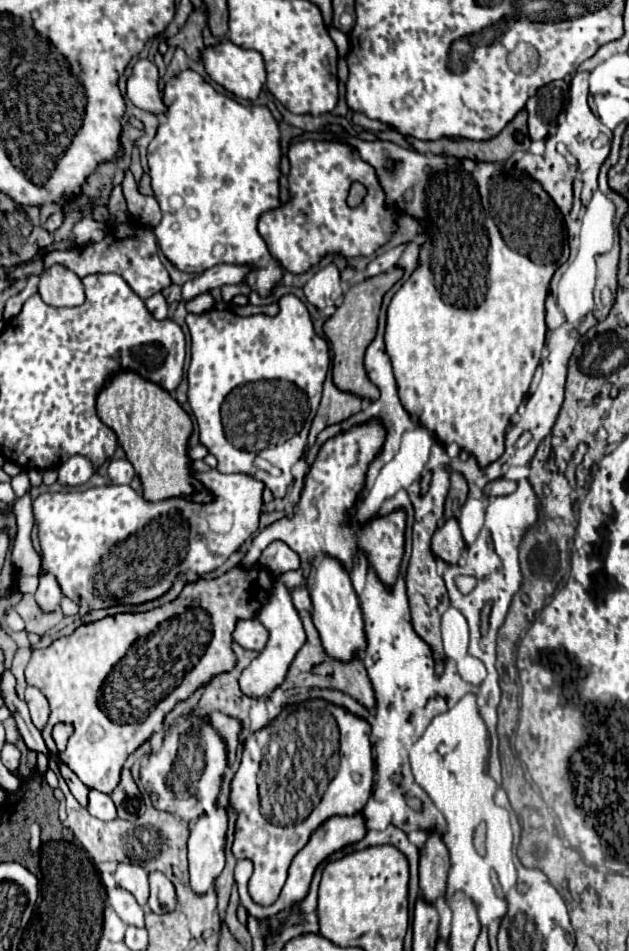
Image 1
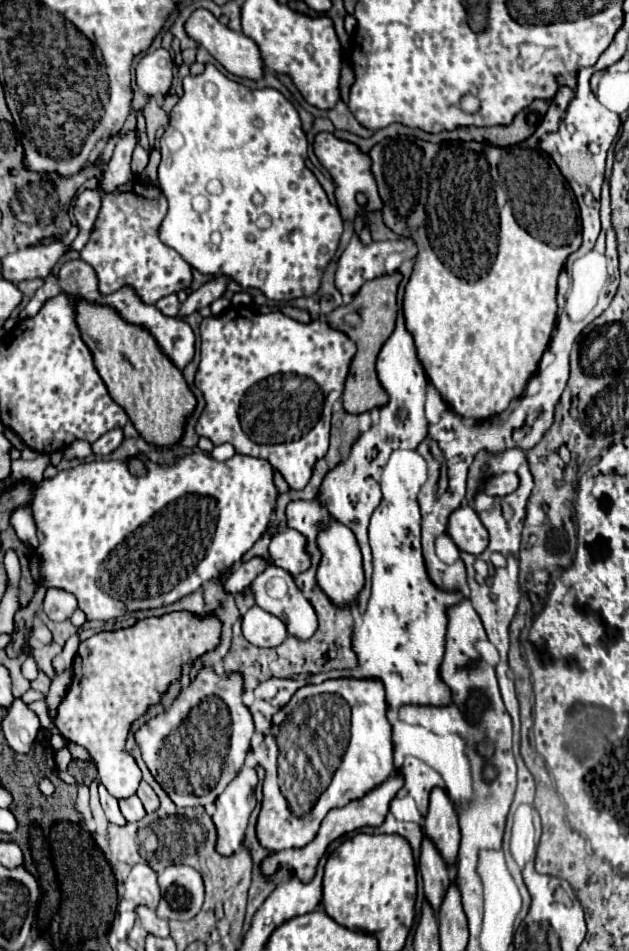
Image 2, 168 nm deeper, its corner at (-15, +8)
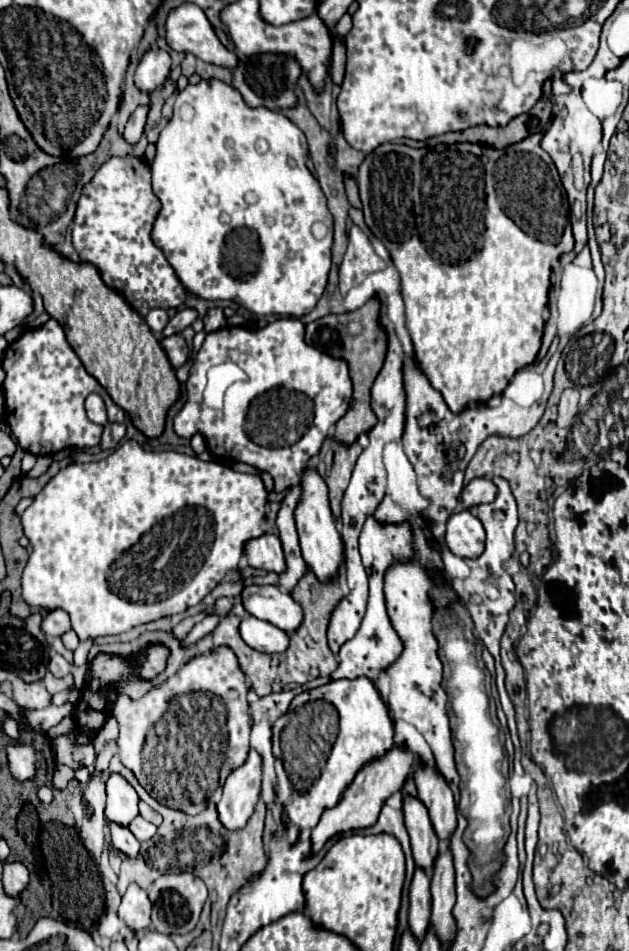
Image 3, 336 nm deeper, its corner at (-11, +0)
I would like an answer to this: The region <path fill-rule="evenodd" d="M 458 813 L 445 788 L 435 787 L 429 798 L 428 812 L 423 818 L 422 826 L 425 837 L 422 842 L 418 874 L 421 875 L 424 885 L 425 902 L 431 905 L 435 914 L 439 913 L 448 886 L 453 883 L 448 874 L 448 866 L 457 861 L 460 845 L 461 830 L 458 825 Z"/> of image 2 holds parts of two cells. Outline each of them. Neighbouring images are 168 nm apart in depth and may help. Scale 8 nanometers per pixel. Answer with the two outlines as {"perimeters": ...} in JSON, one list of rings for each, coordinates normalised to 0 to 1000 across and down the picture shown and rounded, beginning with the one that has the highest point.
{"perimeters":[[[[692,828],[671,869],[676,879],[696,892],[711,911],[727,905],[733,873],[728,855],[707,829]]],[[[677,879],[671,885],[665,919],[669,920],[674,928],[676,948],[685,952],[692,961],[696,961],[712,932],[720,926],[712,920],[712,911],[706,906],[706,902]]]]}

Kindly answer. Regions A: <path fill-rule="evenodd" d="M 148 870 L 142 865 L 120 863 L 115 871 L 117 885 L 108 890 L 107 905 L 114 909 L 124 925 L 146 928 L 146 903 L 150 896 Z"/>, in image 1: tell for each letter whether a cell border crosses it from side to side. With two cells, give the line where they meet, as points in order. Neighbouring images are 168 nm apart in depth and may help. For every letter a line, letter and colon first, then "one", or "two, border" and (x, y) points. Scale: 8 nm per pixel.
A: two, border (116, 886), (124, 889), (145, 909)

